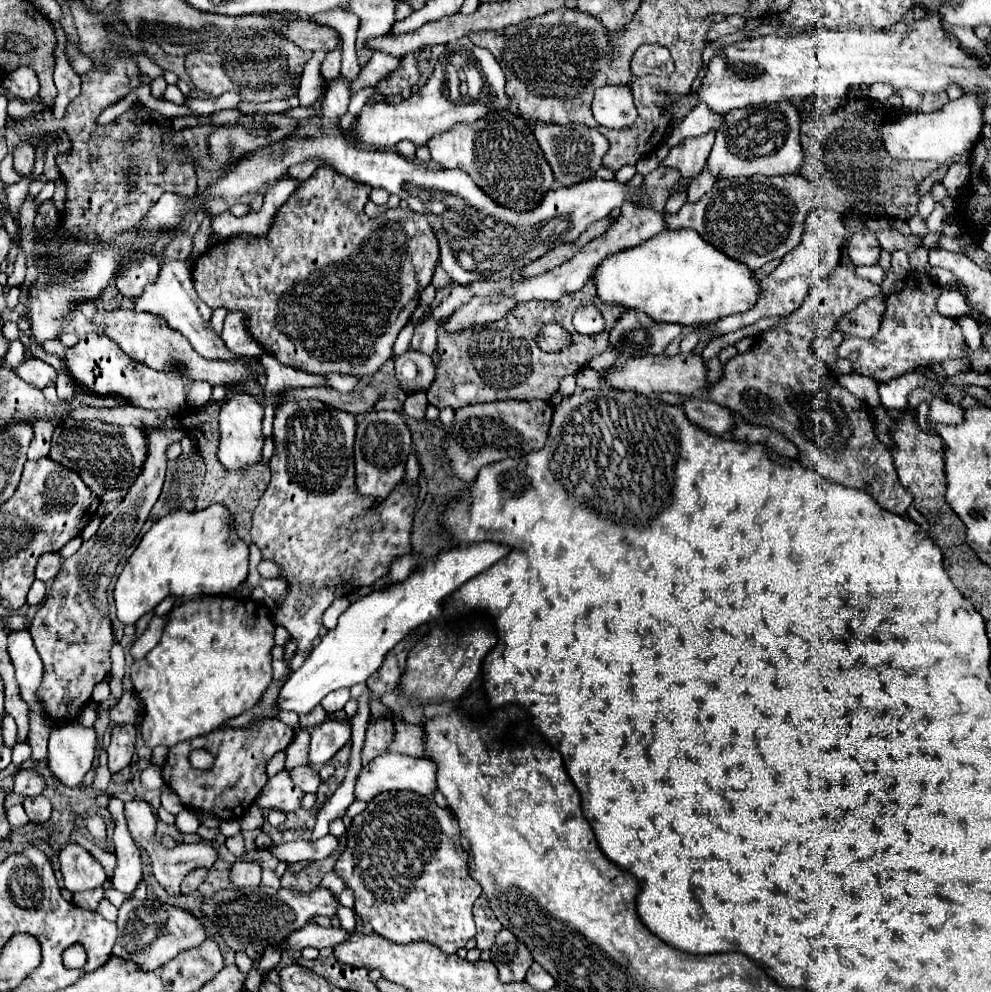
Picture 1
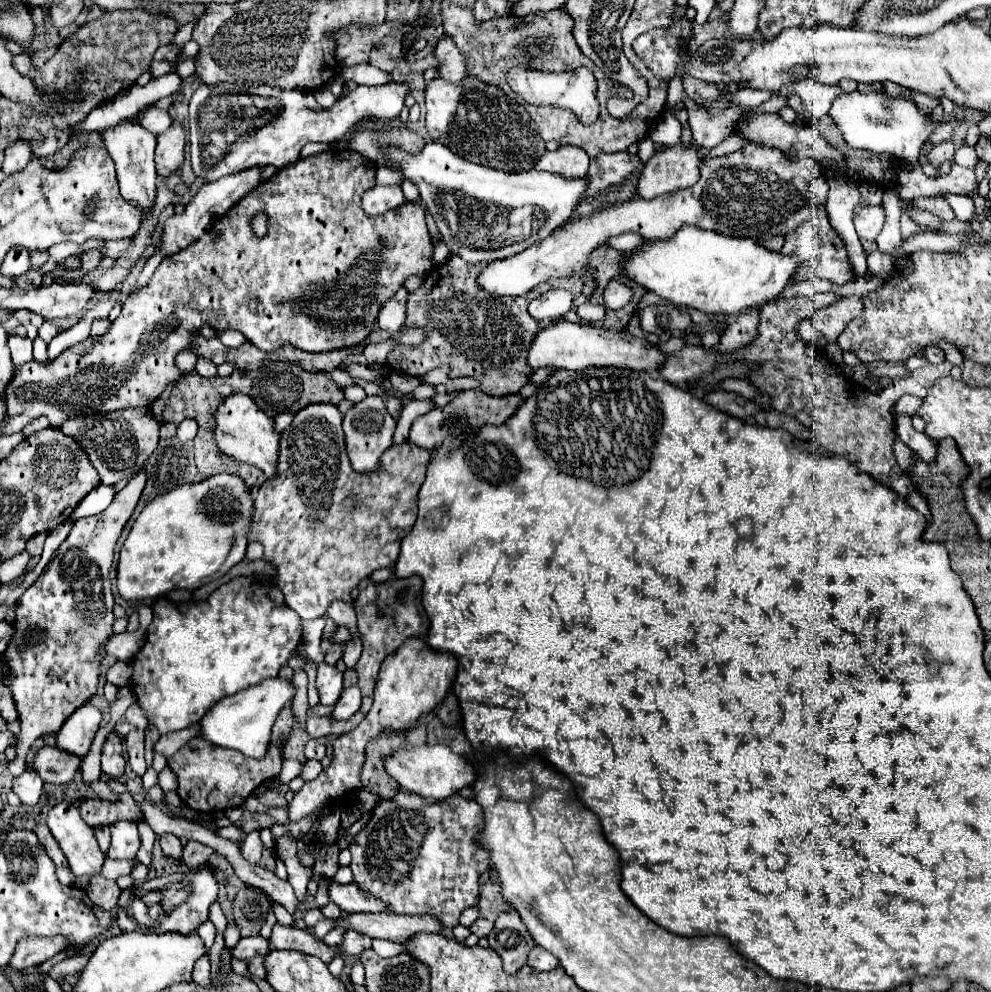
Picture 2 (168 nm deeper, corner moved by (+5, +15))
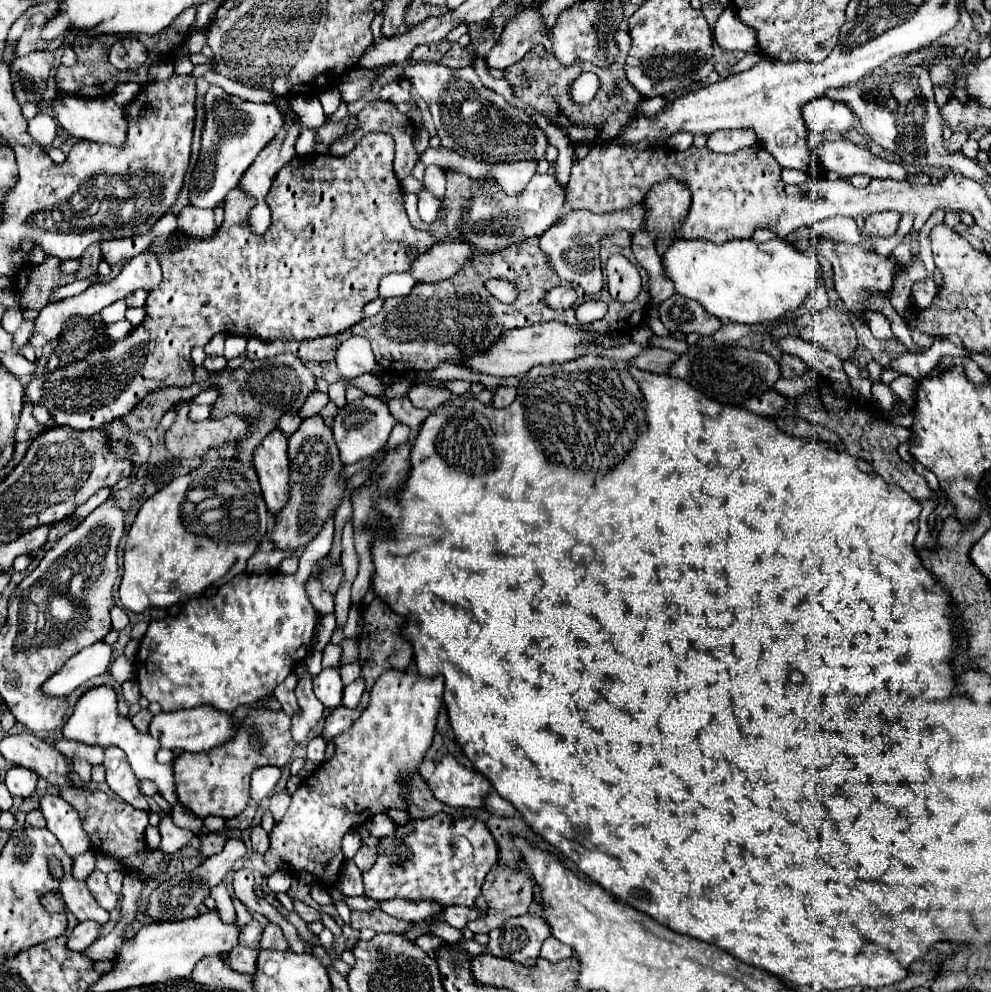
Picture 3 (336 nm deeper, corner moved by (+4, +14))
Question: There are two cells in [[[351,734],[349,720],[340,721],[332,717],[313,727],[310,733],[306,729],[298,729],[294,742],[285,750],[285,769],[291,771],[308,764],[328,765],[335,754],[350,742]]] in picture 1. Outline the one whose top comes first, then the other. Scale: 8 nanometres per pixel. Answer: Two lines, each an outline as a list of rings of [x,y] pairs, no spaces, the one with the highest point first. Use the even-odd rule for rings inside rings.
[[[329,717],[313,727],[308,741],[308,764],[328,765],[335,754],[350,742],[351,734],[349,720],[340,721]]]
[[[298,729],[295,731],[294,742],[291,742],[285,750],[284,767],[287,771],[297,768],[301,765],[308,765],[308,741],[310,741],[310,733],[306,729]]]

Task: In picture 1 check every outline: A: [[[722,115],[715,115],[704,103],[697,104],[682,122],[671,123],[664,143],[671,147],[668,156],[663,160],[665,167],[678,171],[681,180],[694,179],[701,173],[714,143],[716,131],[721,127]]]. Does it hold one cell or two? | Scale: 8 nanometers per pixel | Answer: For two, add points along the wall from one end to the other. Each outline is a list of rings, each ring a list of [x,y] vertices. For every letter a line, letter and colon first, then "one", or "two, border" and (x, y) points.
A: two, border (715, 131), (709, 129), (696, 136), (684, 138), (671, 147)

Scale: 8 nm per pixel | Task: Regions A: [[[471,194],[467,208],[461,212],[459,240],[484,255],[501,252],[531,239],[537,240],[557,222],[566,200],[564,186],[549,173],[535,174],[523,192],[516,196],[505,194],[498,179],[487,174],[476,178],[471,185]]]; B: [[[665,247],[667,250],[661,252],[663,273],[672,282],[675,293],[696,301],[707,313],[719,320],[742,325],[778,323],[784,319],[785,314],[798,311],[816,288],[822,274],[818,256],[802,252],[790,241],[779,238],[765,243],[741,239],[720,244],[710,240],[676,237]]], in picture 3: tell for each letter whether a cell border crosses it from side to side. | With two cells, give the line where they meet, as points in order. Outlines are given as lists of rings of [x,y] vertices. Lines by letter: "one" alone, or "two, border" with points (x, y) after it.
A: one
B: one

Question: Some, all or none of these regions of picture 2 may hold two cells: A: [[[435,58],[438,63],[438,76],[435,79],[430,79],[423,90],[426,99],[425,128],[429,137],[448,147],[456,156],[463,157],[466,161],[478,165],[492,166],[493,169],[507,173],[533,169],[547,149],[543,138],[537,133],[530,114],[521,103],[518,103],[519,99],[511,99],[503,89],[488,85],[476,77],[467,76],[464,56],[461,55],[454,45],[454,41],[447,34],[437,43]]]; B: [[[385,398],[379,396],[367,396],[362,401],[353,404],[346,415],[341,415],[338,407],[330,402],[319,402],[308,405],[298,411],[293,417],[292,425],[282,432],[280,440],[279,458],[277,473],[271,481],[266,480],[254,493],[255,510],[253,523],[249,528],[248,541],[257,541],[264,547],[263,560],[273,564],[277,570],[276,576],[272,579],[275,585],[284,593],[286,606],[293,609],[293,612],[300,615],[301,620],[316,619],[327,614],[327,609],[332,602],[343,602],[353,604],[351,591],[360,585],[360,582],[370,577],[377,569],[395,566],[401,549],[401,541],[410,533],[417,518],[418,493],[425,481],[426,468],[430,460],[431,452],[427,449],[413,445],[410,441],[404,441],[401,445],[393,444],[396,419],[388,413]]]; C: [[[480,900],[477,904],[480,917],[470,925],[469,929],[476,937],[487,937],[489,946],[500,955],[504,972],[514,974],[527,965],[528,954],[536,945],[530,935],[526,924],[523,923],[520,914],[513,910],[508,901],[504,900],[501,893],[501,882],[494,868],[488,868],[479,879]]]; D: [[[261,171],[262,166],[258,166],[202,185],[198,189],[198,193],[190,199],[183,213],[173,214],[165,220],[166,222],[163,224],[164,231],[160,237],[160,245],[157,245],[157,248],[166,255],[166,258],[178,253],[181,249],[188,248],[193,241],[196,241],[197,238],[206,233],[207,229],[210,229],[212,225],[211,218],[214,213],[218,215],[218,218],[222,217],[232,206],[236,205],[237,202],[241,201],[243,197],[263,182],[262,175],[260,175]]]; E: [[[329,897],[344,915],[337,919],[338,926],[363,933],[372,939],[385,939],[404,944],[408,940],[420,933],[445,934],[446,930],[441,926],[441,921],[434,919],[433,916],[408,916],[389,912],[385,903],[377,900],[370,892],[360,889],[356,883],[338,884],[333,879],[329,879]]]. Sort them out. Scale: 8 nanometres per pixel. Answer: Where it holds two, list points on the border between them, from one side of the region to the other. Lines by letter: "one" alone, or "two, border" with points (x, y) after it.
A: two, border (438, 76), (455, 83), (466, 76)
B: two, border (343, 416), (341, 428), (345, 453), (356, 471), (376, 470), (379, 456), (392, 443)
C: two, border (512, 910), (503, 912), (495, 920), (487, 937)
D: one
E: two, border (388, 912), (354, 912), (344, 914)

